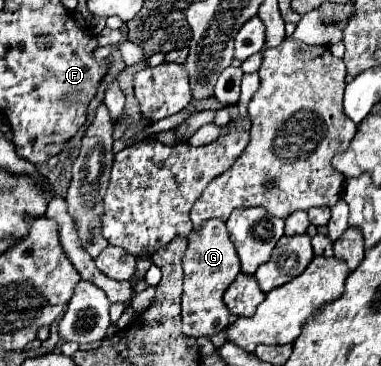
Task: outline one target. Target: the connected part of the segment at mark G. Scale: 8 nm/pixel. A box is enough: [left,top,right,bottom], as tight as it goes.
[182,219,240,337]

